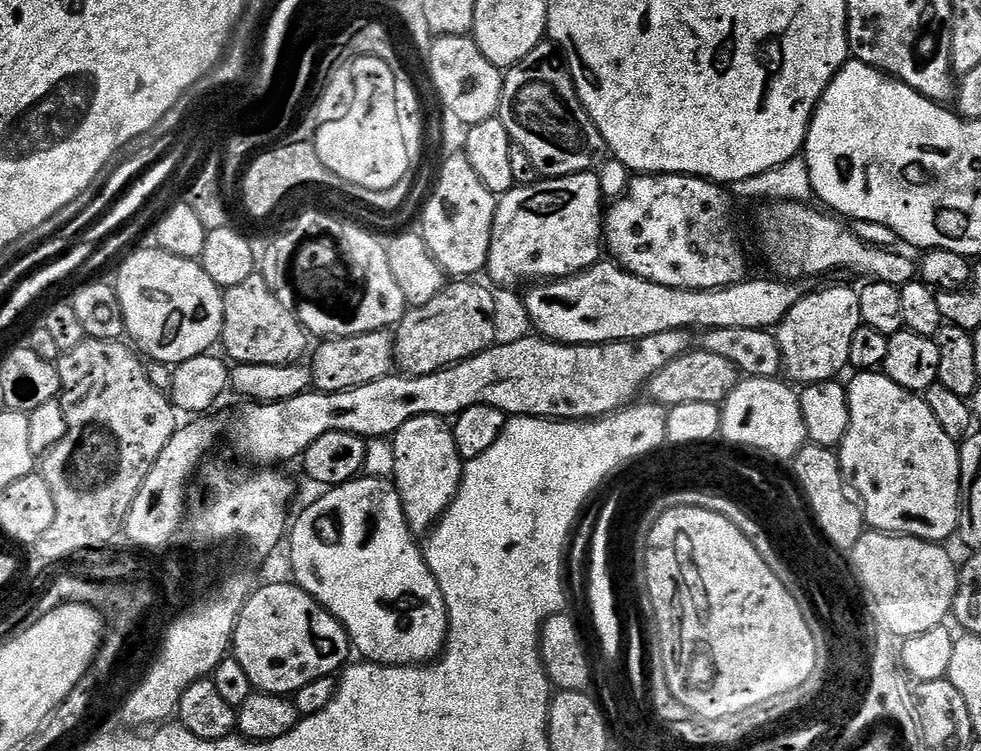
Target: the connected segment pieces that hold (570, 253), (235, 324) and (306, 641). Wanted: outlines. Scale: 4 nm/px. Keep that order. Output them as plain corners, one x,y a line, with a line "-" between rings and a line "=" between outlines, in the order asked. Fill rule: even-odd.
595,171
579,172
569,176
537,179
535,184
512,187
496,202
496,224
492,227
490,254
486,276
493,285
516,288
529,282
547,282
566,276
575,276
601,259
602,241
606,236
605,196
600,192
600,182
=
253,274
246,278
246,282
238,282
238,286
224,292
224,317
220,338
225,352
223,355
229,361
236,364
282,366
297,363
301,359
300,355
309,351
309,333
305,332
297,320
295,311
285,301
284,305
280,298
270,290
260,274
=
292,582
268,584
265,588
258,589
253,596
251,593
245,599
244,609
236,620
236,661
242,666
242,670
246,670
253,689
274,696
287,697
318,678
339,673
349,663
348,652
350,653
348,631
311,594

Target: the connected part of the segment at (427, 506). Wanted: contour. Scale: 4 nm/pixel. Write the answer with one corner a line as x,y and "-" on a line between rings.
442,416
410,418
406,426
391,437
394,450
392,476
402,498
402,510
413,533
427,533
444,517
444,511
454,502
464,477
465,461
458,454
452,424

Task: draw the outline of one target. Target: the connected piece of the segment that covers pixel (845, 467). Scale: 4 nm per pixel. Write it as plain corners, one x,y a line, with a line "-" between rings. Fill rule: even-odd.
873,370
871,372
856,372
852,381
847,381
848,405
850,406
850,426
846,430
846,438
840,444
838,455
840,457
840,469
850,481
851,487
856,487
855,495
862,505
864,519
869,529
877,532
890,532
897,536
913,536
919,540
930,540
933,542
948,542
951,536
957,535
960,527
960,444
942,430
938,418
934,418
930,406
926,406
923,395
906,390
898,386
891,378
884,375
883,371

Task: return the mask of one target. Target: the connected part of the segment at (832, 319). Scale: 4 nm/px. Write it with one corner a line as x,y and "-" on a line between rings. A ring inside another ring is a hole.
855,287
853,289
824,288
821,292
813,290
803,296
798,302
798,306
794,306
790,310
790,314
786,314
786,318
782,318
782,322
776,325
774,335
780,351
780,367
783,375
793,385
803,386
817,384
823,380
834,380
841,375
839,372
843,368
849,367
850,342
854,339
854,330
858,330
862,323
858,306
859,297
860,293

